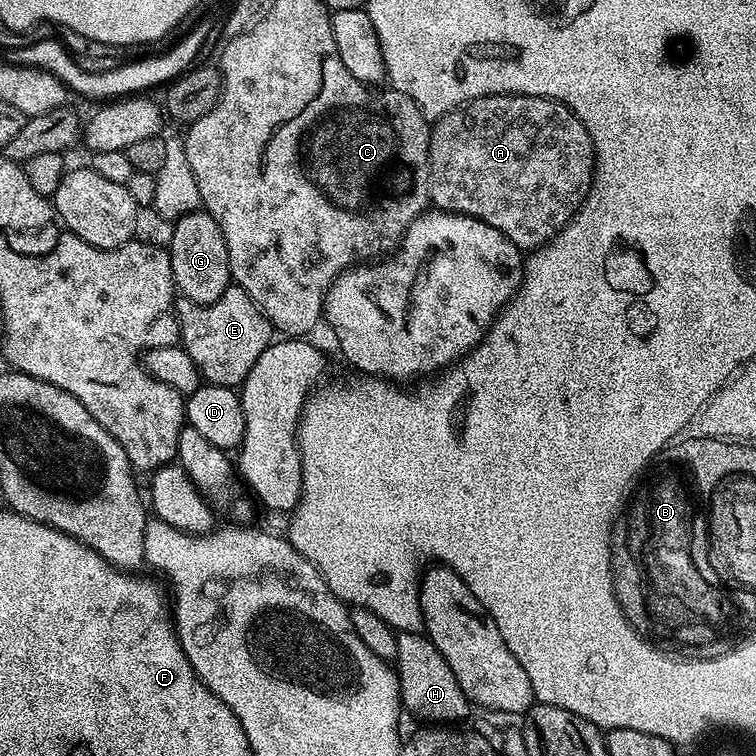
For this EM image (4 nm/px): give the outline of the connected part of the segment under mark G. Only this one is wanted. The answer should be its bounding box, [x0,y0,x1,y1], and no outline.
[166,210,232,304]

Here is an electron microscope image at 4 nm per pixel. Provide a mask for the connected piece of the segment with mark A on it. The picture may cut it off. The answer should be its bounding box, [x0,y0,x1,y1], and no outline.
[428,96,596,250]

